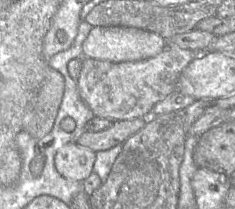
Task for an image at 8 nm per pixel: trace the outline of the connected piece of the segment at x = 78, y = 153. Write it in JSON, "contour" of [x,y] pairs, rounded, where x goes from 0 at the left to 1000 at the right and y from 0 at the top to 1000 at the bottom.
{"contour":[[[294,679],[243,722],[230,785],[268,847],[349,876],[396,823],[404,761],[400,722],[328,679]]]}

